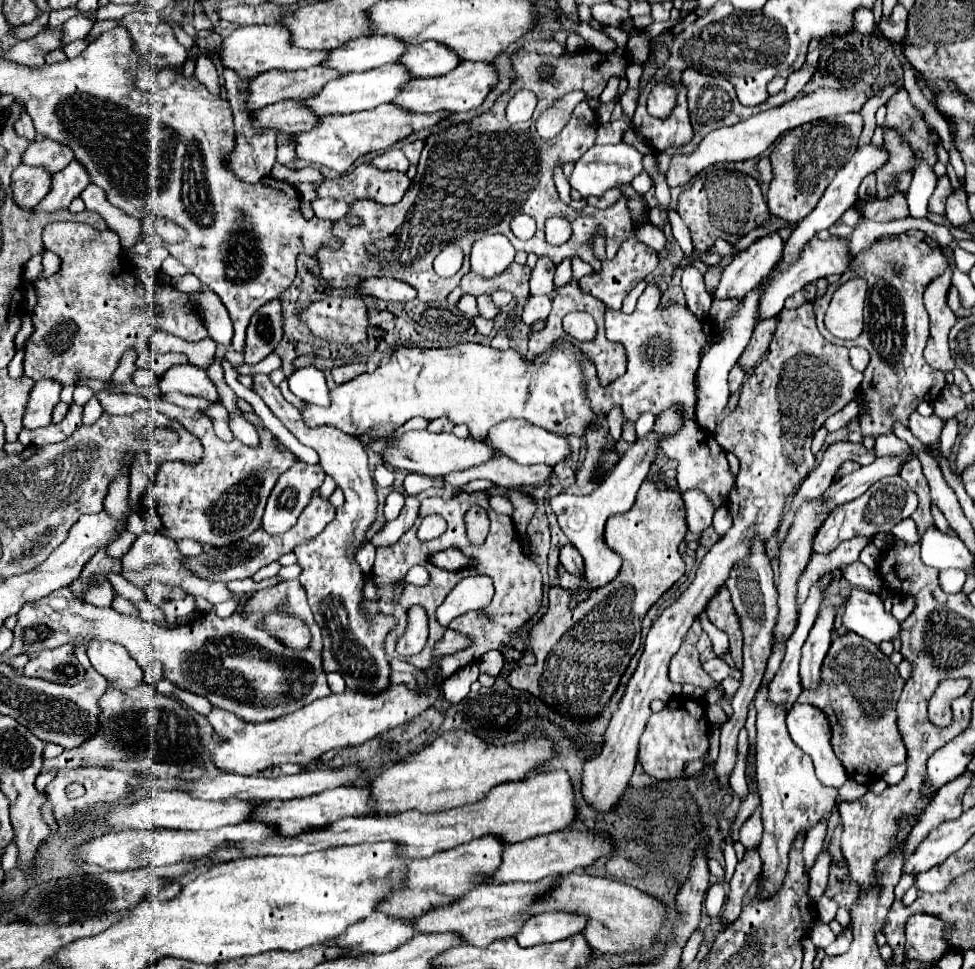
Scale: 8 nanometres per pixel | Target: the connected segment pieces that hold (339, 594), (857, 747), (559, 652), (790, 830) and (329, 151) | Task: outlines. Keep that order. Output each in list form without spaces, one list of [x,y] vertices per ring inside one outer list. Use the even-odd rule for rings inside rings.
[[[268,374],[252,376],[252,390],[264,400],[270,412],[304,444],[318,452],[320,466],[326,474],[336,480],[336,486],[344,490],[344,504],[336,508],[336,518],[324,528],[316,540],[302,544],[294,550],[298,556],[298,564],[302,564],[300,582],[308,594],[308,604],[312,608],[314,620],[322,630],[324,638],[324,670],[336,672],[340,664],[340,674],[346,676],[346,686],[356,692],[378,694],[390,686],[390,662],[384,650],[386,636],[396,628],[396,618],[376,614],[366,616],[362,612],[362,568],[356,562],[356,550],[366,542],[368,528],[376,522],[378,498],[372,480],[372,472],[368,466],[368,456],[362,444],[344,432],[334,428],[308,428],[296,406],[284,400],[280,388],[276,388]]]
[[[856,650],[840,652],[834,680],[830,682],[830,654],[826,654],[822,664],[822,682],[814,690],[804,690],[798,696],[798,702],[812,704],[826,714],[832,730],[830,742],[834,754],[846,768],[848,776],[858,780],[858,784],[872,784],[882,778],[886,768],[906,760],[906,746],[896,724],[896,702],[904,680],[890,660],[874,664],[870,658],[858,656]]]
[[[646,478],[642,482],[642,488],[638,490],[634,506],[626,514],[610,516],[606,524],[606,544],[624,558],[618,578],[604,588],[592,590],[590,598],[586,602],[580,602],[574,610],[568,608],[568,592],[558,590],[558,600],[552,600],[552,604],[558,606],[550,606],[548,614],[530,632],[530,646],[536,656],[536,664],[516,666],[506,676],[510,686],[528,690],[546,706],[558,710],[562,716],[570,716],[574,722],[592,722],[600,718],[606,704],[614,696],[620,678],[628,668],[628,662],[640,648],[640,626],[646,612],[666,590],[670,590],[684,576],[684,560],[678,552],[678,546],[684,540],[686,532],[688,526],[680,492],[674,488],[658,488],[654,480]]]
[[[760,686],[754,696],[754,706],[758,712],[756,728],[760,728],[760,742],[756,742],[756,780],[762,798],[762,824],[764,836],[760,842],[762,858],[762,894],[774,894],[786,876],[788,850],[800,830],[810,830],[818,820],[826,818],[836,804],[838,790],[820,784],[814,774],[814,764],[790,738],[786,730],[786,708],[782,704],[770,704],[768,686]]]
[[[380,104],[378,108],[372,108],[372,110],[360,110],[352,114],[342,114],[342,116],[326,116],[318,120],[318,124],[310,132],[294,134],[292,138],[296,142],[294,152],[296,152],[296,158],[308,160],[344,174],[356,162],[358,156],[374,152],[374,150],[390,148],[392,144],[396,144],[398,140],[404,140],[412,132],[438,124],[448,114],[450,112],[412,114],[412,112],[400,110],[394,104]]]

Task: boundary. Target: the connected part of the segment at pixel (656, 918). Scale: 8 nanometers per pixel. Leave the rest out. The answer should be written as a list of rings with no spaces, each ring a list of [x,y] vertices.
[[[586,872],[562,874],[562,880],[558,880],[558,892],[554,892],[554,896],[550,896],[550,900],[538,908],[538,914],[552,910],[582,912],[584,916],[590,916],[582,934],[586,936],[586,942],[600,952],[648,950],[664,916],[664,904],[646,892],[624,882],[590,876]]]

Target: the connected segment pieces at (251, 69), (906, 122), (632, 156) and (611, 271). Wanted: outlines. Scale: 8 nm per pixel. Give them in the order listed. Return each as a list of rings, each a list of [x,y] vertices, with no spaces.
[[[278,24],[236,28],[228,38],[224,38],[220,44],[216,44],[214,50],[218,54],[222,68],[230,68],[230,70],[238,72],[238,76],[242,76],[242,78],[256,78],[262,72],[270,72],[270,70],[288,70],[288,72],[302,70],[302,68],[318,66],[326,58],[324,50],[310,52],[310,50],[294,48],[290,44],[288,30],[278,26]]]
[[[900,90],[894,94],[888,104],[886,114],[886,126],[896,128],[912,146],[916,160],[926,160],[930,166],[936,164],[936,146],[940,144],[938,134],[924,122],[922,114],[912,106],[908,92]]]
[[[614,144],[614,146],[592,146],[574,166],[568,182],[574,190],[582,194],[582,198],[588,196],[602,196],[606,190],[616,188],[620,184],[630,184],[636,174],[642,172],[642,154],[630,146],[630,144]]]
[[[630,238],[630,240],[626,240],[626,242],[620,246],[616,258],[602,262],[602,272],[600,272],[600,274],[584,276],[584,288],[586,288],[586,292],[592,294],[594,298],[602,300],[602,302],[606,304],[606,308],[610,308],[610,310],[620,310],[620,308],[622,308],[622,300],[626,298],[626,294],[628,294],[640,280],[644,280],[644,278],[656,268],[656,264],[658,264],[656,252],[654,252],[650,246],[642,244],[640,240]]]

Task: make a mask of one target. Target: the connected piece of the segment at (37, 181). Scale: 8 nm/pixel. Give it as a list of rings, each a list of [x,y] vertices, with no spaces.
[[[18,166],[12,172],[12,194],[20,208],[34,208],[50,192],[52,176],[44,168]]]

